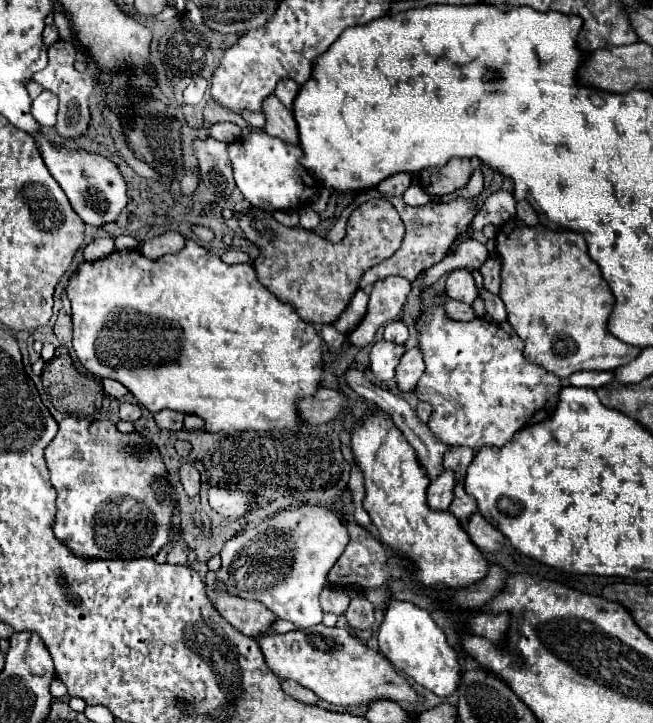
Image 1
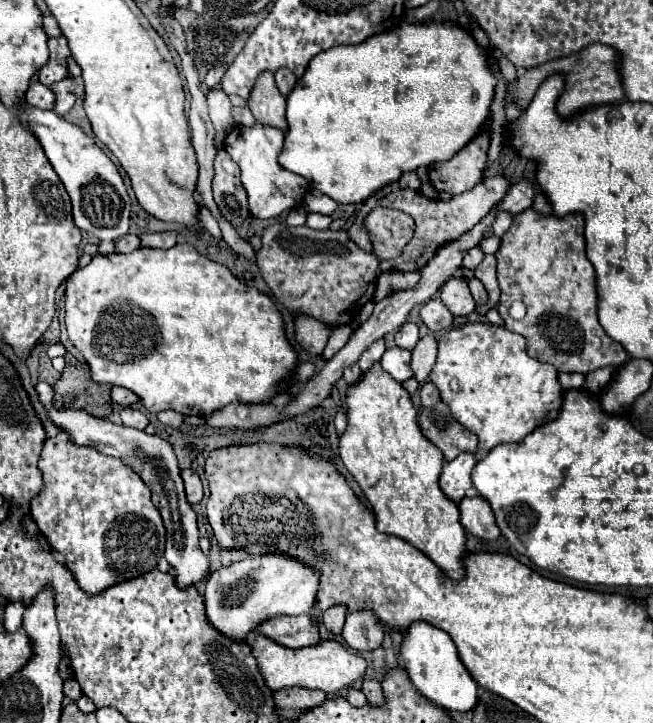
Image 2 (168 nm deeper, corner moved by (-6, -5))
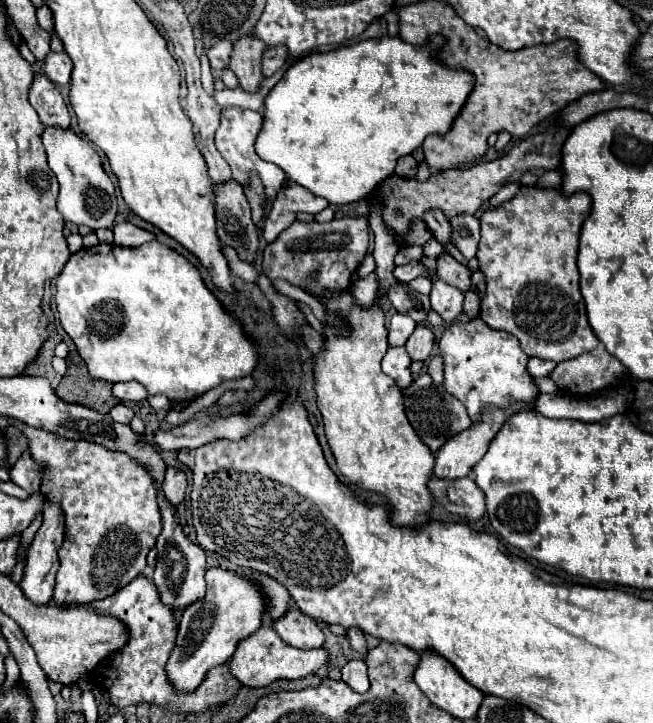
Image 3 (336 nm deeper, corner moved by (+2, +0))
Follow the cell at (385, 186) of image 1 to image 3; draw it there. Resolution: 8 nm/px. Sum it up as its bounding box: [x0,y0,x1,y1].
[394,156,418,178]

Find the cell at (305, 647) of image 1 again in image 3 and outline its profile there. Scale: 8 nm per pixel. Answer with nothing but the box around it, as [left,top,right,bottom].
[230,624,330,688]

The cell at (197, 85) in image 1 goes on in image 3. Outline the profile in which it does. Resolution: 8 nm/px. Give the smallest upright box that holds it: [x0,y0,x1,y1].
[208,40,232,70]

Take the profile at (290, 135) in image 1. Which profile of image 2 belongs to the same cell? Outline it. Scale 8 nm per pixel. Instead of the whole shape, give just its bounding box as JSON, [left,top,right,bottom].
[248,73,286,131]

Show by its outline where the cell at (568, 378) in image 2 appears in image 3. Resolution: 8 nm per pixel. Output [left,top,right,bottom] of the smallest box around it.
[528,358,556,378]

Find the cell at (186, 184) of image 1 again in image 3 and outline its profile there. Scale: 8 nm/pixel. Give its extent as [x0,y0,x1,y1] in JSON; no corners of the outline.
[200,54,214,94]

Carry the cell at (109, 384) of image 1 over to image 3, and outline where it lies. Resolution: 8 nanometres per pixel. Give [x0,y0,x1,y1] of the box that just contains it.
[112,382,148,402]

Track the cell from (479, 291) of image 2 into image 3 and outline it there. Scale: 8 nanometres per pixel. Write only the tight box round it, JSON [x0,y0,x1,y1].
[436,252,472,292]

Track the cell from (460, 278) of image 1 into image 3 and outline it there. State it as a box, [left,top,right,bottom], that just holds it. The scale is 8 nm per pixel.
[430,280,464,324]

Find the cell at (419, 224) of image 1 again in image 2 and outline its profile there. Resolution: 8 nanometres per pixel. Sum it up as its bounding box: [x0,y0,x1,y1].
[350,175,510,271]

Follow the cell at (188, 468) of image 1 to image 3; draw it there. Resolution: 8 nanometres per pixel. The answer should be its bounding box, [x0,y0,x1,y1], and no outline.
[164,468,188,504]

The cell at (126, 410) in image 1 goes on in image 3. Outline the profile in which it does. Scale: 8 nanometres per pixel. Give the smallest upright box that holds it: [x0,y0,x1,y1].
[110,404,134,424]

